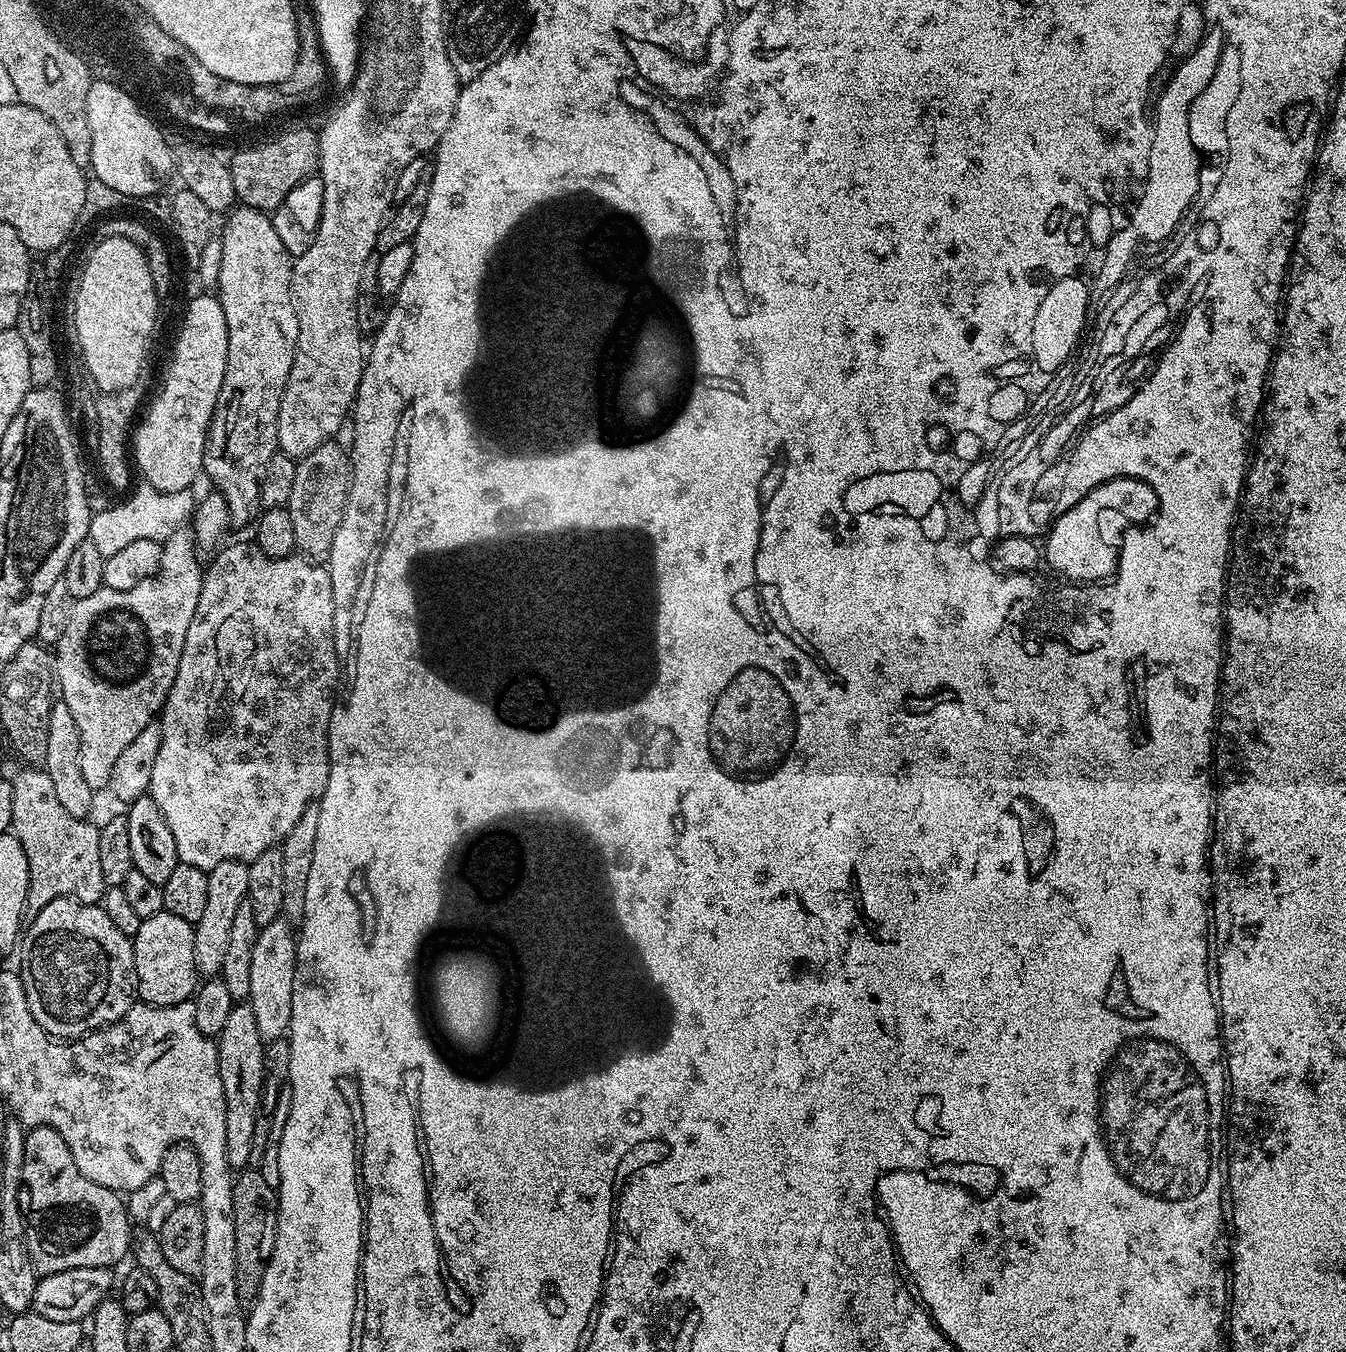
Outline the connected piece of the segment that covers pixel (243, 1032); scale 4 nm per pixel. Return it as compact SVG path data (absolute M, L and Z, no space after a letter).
M246 1002L233 1003L230 1018L218 1037L222 1090L226 1098L226 1158L234 1170L249 1167L250 1146L254 1142L254 1126L260 1114L260 1091L264 1088L264 1048L266 1042L258 1034L254 1010Z

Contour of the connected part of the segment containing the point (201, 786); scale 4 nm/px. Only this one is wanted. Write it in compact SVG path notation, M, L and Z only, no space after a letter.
M252 542L227 544L215 553L216 558L212 565L207 565L204 574L198 606L194 609L190 630L186 630L178 674L158 717L162 746L158 746L158 758L154 761L148 787L154 802L158 802L158 810L162 810L162 818L166 818L166 826L170 826L170 834L174 834L174 846L178 846L180 863L205 870L227 860L250 862L258 858L262 850L283 844L286 834L294 830L294 822L298 822L304 811L324 793L328 781L328 727L334 707L332 699L335 696L337 699L338 681L342 676L340 654L336 651L334 638L334 590L327 567L300 554L274 558Z

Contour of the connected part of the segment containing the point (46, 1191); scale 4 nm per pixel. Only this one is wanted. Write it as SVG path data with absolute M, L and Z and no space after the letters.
M51 1124L29 1128L25 1131L24 1137L26 1154L22 1162L22 1184L23 1187L28 1187L24 1239L37 1273L74 1270L78 1266L116 1266L127 1252L129 1255L130 1241L134 1236L133 1225L128 1219L125 1197L106 1186L98 1186L98 1182L90 1182L90 1178L86 1178L82 1170L78 1170L78 1162L74 1162L74 1154L70 1154L70 1146L66 1146L62 1134L54 1130Z

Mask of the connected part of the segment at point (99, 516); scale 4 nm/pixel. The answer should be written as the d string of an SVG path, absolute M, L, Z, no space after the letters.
M147 486L133 494L129 500L121 504L113 503L106 510L92 513L92 521L88 527L88 539L98 546L103 556L118 554L129 542L138 542L138 538L150 538L163 542L174 530L185 527L191 521L198 503L192 488L177 492L159 492Z

